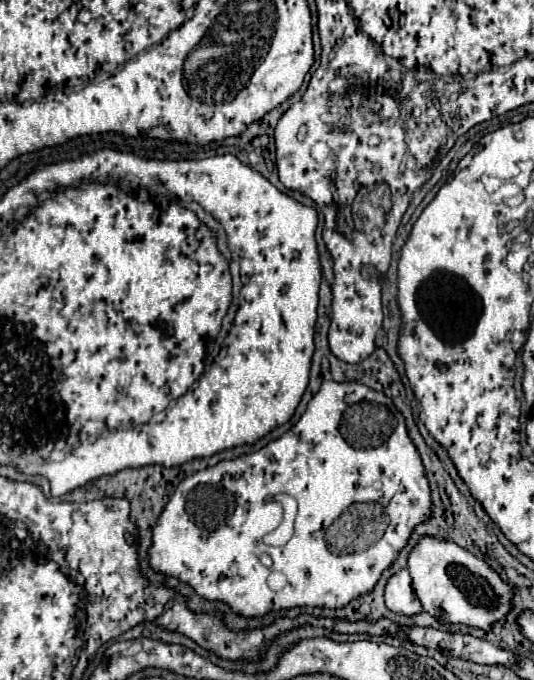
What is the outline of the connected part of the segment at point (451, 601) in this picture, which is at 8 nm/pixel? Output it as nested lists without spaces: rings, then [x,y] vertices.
[[[421,536],[409,552],[407,568],[423,610],[449,624],[467,624],[489,630],[493,622],[511,610],[513,588],[505,584],[485,560],[473,556],[451,540]]]

